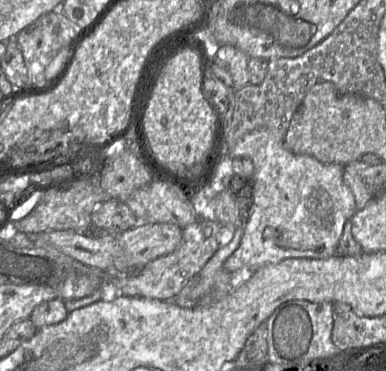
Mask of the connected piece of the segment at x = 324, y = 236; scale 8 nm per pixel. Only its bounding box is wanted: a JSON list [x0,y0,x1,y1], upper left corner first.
[223,130,357,289]

